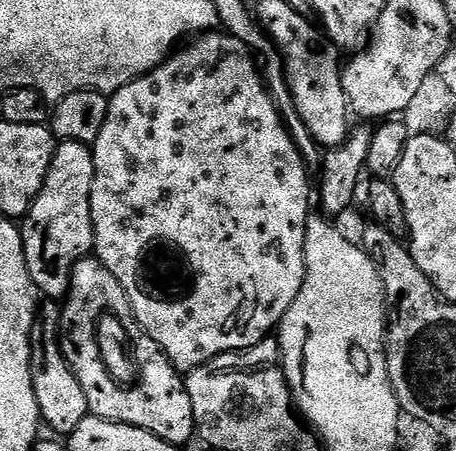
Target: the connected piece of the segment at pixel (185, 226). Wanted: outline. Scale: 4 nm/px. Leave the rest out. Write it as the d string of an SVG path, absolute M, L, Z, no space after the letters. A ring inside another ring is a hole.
M205 33L185 46L170 54L165 62L160 63L149 74L139 76L109 95L107 121L103 121L103 129L99 129L97 142L91 147L97 170L97 176L91 185L91 221L96 258L100 259L102 265L125 290L137 324L145 330L147 337L151 337L151 341L155 341L155 345L159 345L159 349L169 358L176 371L182 373L204 368L212 364L209 363L212 359L217 359L228 351L245 351L248 347L263 342L268 337L269 330L272 327L274 330L280 324L287 309L291 309L295 297L299 297L299 289L303 289L305 226L311 218L310 172L306 168L305 158L295 150L293 139L285 130L281 114L277 111L273 98L269 96L269 90L265 88L260 70L250 58L249 50L238 39L232 39L224 33ZM161 239L177 243L177 247L181 247L181 251L189 255L189 263L193 263L193 267L176 267L170 271L141 267L141 255L157 251L157 247L149 247L149 243L161 243Z

